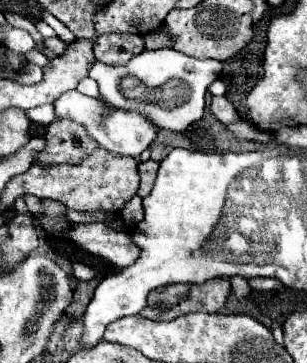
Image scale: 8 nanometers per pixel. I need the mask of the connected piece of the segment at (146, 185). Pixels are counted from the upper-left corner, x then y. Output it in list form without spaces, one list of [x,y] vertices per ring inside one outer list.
[[[151,159],[147,163],[139,163],[139,175],[141,175],[141,185],[139,185],[139,193],[137,193],[139,197],[145,197],[153,189],[157,169],[159,169],[159,163],[155,163]]]

